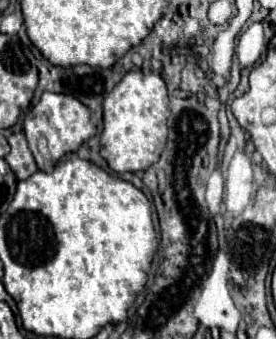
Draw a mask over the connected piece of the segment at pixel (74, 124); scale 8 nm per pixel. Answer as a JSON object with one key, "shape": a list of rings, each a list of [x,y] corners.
{"shape":[[[42,93],[38,105],[34,105],[24,117],[24,133],[30,145],[30,151],[38,163],[40,171],[52,171],[56,161],[70,151],[78,151],[78,147],[96,133],[92,123],[90,109],[72,95],[64,93]]]}

